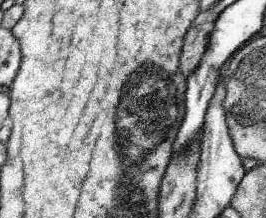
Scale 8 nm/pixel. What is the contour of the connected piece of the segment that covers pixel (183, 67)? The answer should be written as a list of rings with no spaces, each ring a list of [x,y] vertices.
[[[205,25],[191,26],[184,36],[179,68],[185,78],[199,66],[199,62],[205,54],[208,44],[208,29]]]

